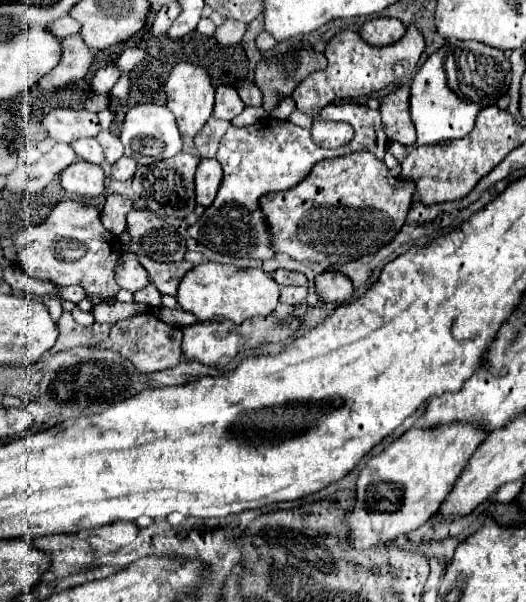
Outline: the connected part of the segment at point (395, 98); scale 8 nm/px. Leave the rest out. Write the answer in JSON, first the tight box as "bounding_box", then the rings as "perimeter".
{"bounding_box":[380,86,416,146],"perimeter":[[[400,86],[386,94],[380,104],[380,114],[382,114],[382,126],[384,132],[390,140],[400,142],[404,146],[414,146],[416,144],[416,130],[410,120],[410,110],[408,110],[408,86]]]}

